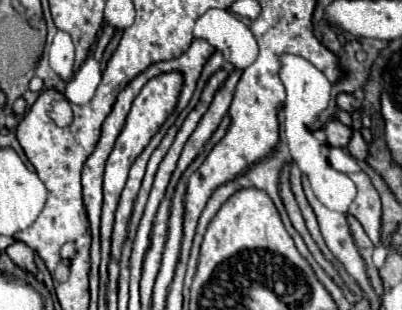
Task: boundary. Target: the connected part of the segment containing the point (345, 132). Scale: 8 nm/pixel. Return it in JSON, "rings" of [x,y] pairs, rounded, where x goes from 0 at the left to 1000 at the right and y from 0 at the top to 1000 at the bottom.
{"rings":[[[823,381],[813,400],[808,400],[808,432],[813,432],[813,458],[818,471],[843,471],[843,477],[858,477],[868,445],[873,445],[873,413],[848,400],[838,381]]]}

